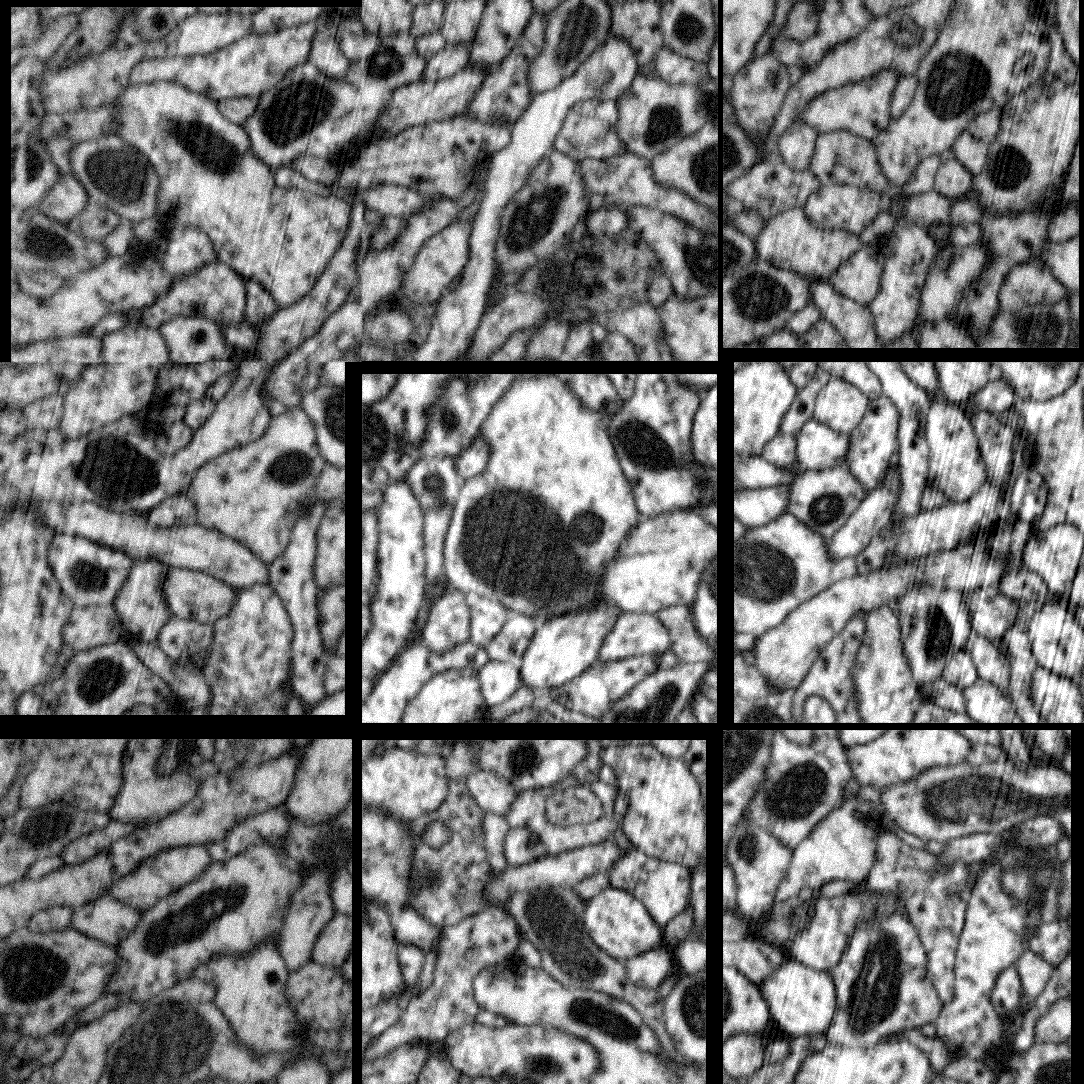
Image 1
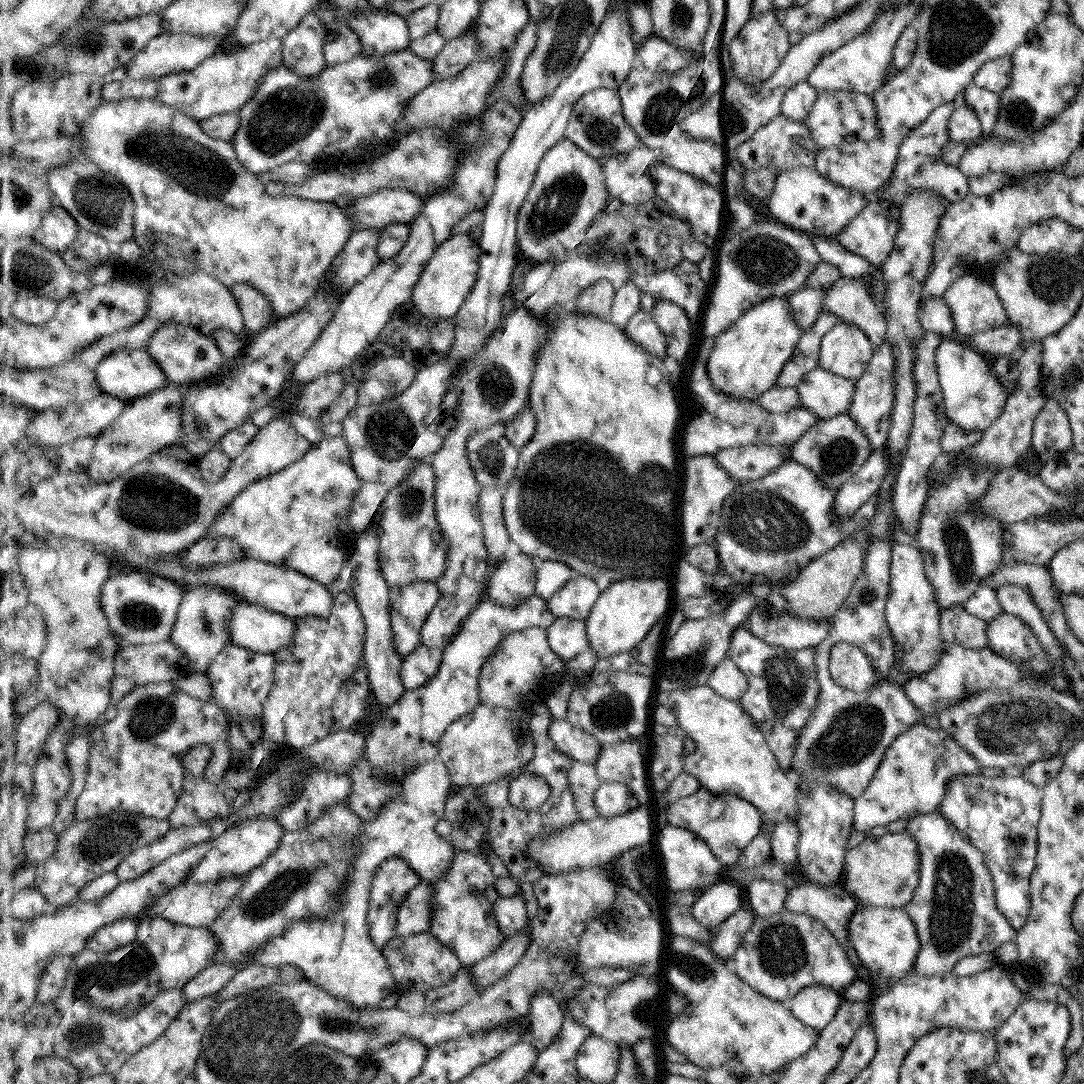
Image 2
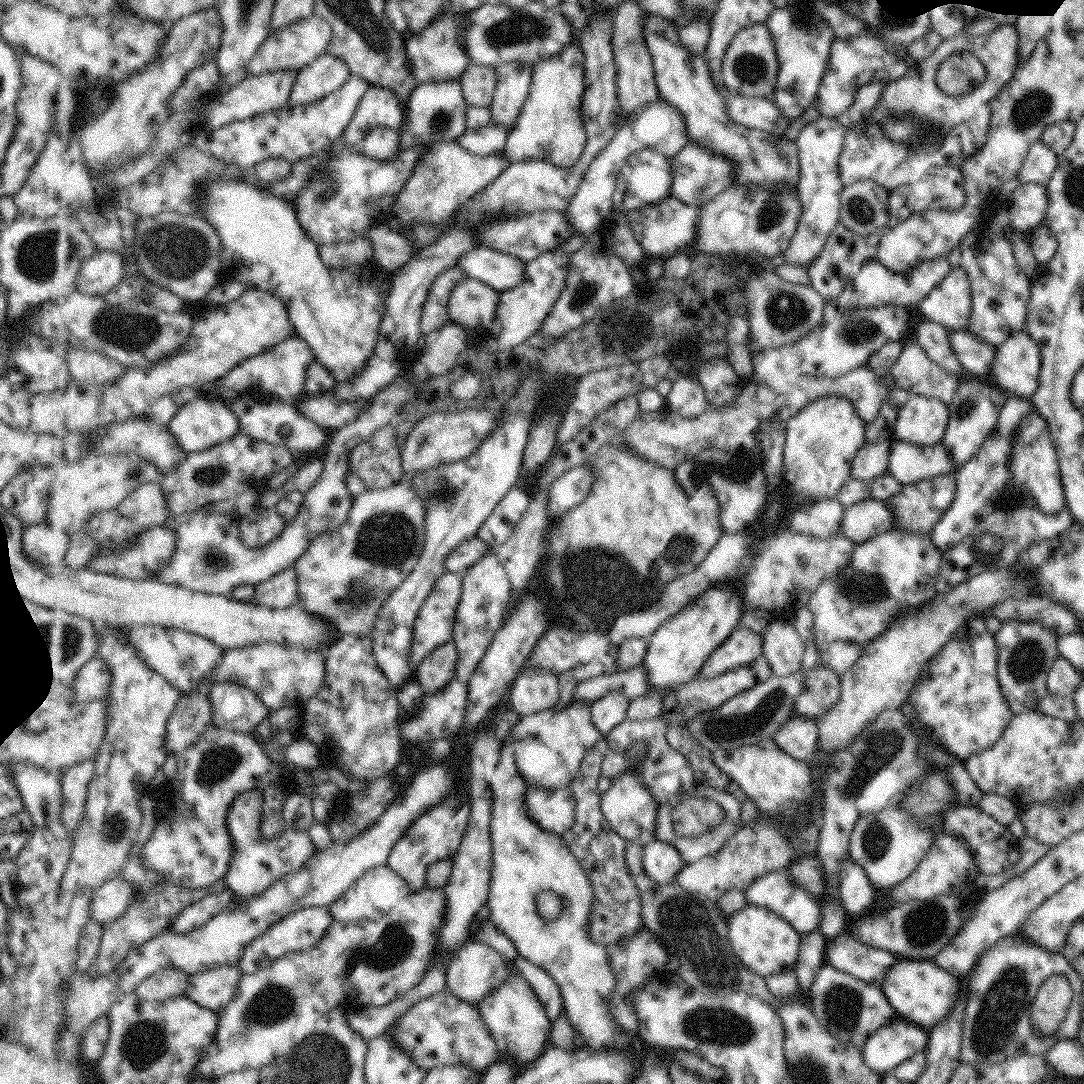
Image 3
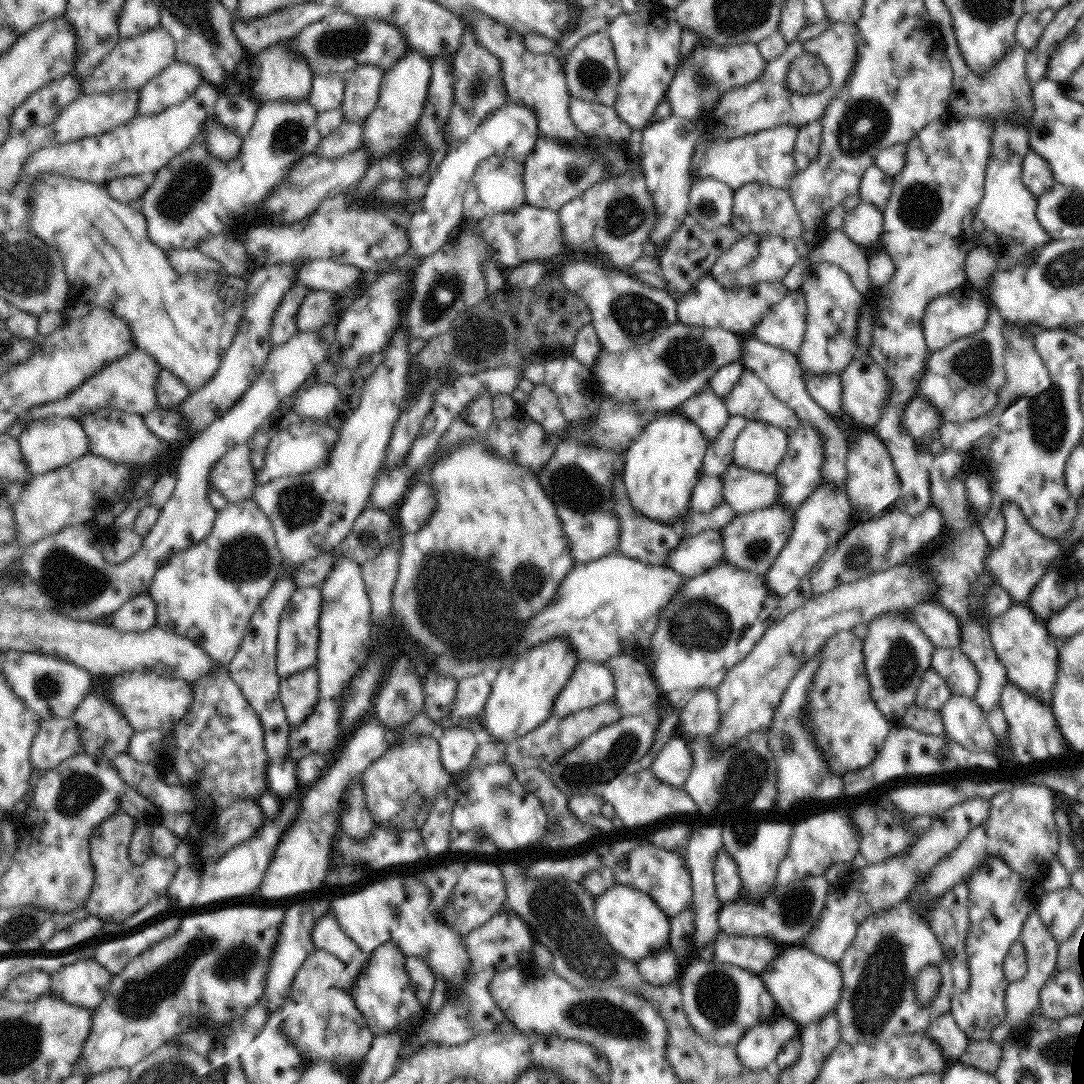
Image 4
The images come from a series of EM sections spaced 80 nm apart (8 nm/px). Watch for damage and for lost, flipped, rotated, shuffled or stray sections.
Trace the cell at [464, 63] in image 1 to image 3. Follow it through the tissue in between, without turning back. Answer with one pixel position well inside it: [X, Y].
[493, 140]

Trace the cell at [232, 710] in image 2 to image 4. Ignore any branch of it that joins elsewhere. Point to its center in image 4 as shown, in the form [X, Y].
[158, 748]

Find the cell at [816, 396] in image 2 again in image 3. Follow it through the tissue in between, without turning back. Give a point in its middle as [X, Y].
[907, 464]

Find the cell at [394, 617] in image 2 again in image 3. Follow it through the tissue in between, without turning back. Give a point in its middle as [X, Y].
[438, 671]

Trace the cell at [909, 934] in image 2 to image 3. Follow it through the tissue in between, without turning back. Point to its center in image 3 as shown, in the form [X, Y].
[922, 994]

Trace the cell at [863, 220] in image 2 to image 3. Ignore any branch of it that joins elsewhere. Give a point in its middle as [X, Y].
[950, 305]

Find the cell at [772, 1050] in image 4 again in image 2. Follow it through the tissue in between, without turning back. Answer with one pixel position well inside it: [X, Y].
[817, 1006]

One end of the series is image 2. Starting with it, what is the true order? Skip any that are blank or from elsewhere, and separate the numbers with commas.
2, 1, 4, 3

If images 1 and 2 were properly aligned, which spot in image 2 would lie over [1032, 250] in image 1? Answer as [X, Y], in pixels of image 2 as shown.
[1051, 195]

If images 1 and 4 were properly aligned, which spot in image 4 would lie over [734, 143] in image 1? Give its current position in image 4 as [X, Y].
[643, 201]

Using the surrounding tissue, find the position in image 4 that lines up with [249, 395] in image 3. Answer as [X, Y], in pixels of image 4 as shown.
[107, 413]

